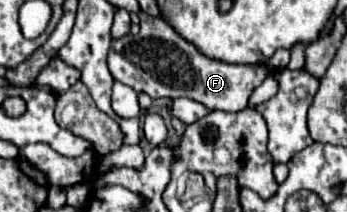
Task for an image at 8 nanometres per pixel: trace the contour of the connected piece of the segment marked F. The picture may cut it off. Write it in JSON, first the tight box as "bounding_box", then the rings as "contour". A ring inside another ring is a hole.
{"bounding_box":[108,28,266,112],"contour":[[[140,28],[138,36],[112,40],[108,68],[114,80],[146,92],[150,98],[192,98],[210,110],[240,112],[248,106],[252,90],[266,78],[264,66],[240,66],[206,58],[174,28]]]}

